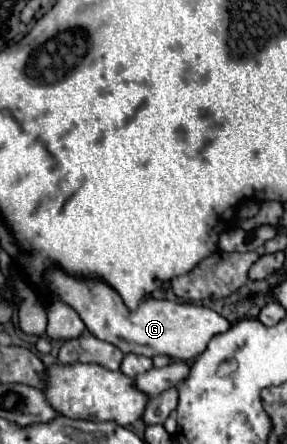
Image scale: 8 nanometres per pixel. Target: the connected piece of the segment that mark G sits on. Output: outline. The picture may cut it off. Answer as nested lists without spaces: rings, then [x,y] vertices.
[[[49,267],[43,273],[43,279],[47,283],[47,291],[51,297],[57,297],[59,301],[71,305],[97,339],[109,341],[111,345],[119,347],[123,353],[137,353],[147,357],[169,355],[171,359],[187,361],[203,353],[207,343],[215,335],[229,329],[229,321],[209,307],[147,297],[139,303],[135,311],[131,311],[123,303],[121,295],[101,279],[67,275],[59,267]]]

